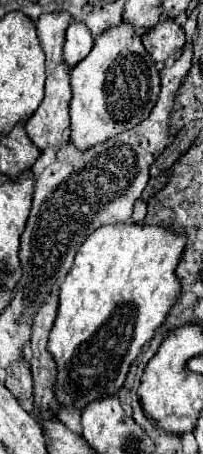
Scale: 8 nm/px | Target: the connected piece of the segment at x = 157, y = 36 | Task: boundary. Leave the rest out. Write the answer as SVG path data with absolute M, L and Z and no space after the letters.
M163 19L141 41L151 59L159 63L173 57L185 45L185 33L173 19Z

